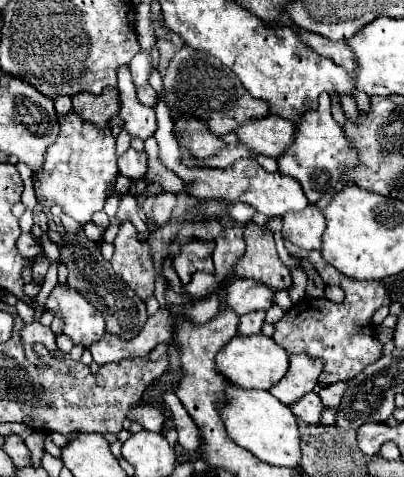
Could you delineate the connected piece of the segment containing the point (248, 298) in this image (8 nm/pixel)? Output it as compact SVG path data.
M234 278L226 286L226 302L240 316L252 310L270 310L274 306L274 290L262 282L248 278Z

